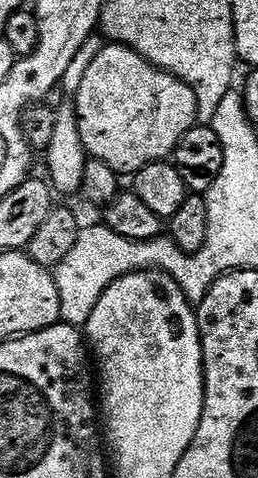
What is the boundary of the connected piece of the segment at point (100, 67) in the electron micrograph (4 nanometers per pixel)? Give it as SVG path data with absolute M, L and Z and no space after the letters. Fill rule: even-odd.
M110 43L102 47L88 67L76 96L76 126L81 133L85 152L93 160L104 162L119 175L133 175L148 163L167 160L182 136L194 128L199 120L198 97L193 88L181 76L178 78L170 73L161 73L156 66L149 65L136 50L130 48L134 47L126 43Z

